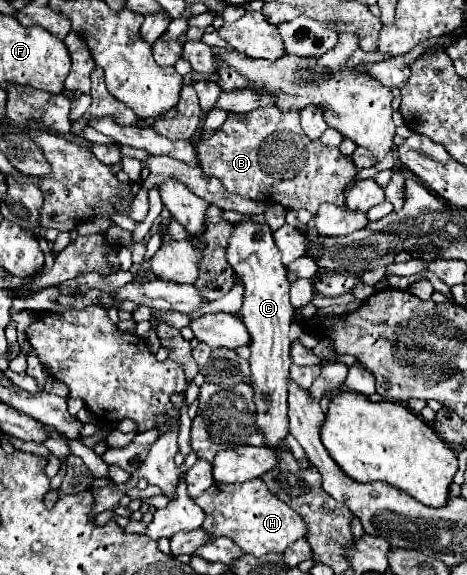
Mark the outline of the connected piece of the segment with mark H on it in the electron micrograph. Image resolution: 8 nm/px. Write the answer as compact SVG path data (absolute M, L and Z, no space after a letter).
M250 480L244 484L212 484L198 498L192 498L206 514L202 528L212 536L228 536L240 546L244 554L264 556L270 552L282 552L286 546L294 544L298 538L306 536L302 516L290 510L282 500L278 500L262 480Z

